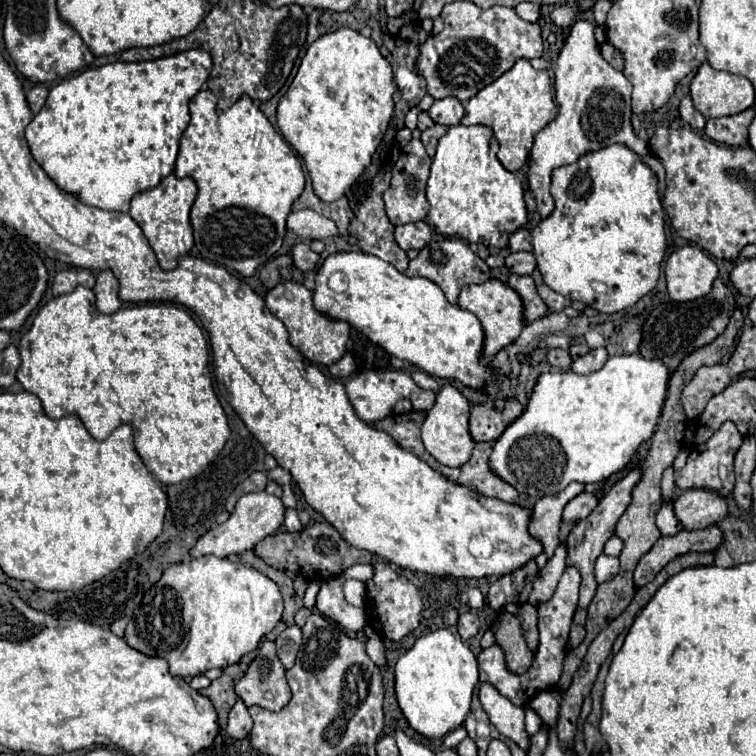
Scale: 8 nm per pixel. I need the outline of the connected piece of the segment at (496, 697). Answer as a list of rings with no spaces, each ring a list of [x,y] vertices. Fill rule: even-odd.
[[[490,683],[480,685],[480,703],[486,711],[490,723],[508,739],[512,739],[520,749],[528,751],[530,735],[524,731],[524,707],[516,707],[504,695],[500,695]]]

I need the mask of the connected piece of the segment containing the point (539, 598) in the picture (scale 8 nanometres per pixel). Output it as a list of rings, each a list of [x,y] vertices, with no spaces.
[[[560,543],[556,547],[554,555],[548,559],[548,563],[540,569],[540,575],[536,577],[534,589],[532,589],[530,597],[528,597],[528,603],[538,605],[538,603],[544,603],[544,601],[548,601],[552,597],[552,593],[554,593],[554,589],[558,585],[558,579],[566,569],[564,559],[566,559],[566,543]]]

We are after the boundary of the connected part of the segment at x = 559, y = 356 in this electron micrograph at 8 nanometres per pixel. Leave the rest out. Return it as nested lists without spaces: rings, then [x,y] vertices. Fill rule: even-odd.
[[[550,349],[548,351],[548,363],[556,369],[570,369],[570,353],[566,349]]]

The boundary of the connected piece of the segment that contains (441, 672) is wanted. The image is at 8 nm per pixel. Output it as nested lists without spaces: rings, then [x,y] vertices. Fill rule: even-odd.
[[[438,629],[432,631],[424,637],[420,637],[412,649],[408,649],[394,667],[394,681],[396,681],[396,699],[398,705],[406,717],[406,721],[410,723],[410,727],[420,733],[422,737],[428,739],[440,739],[446,733],[454,731],[456,727],[460,727],[470,711],[470,701],[472,701],[472,691],[478,683],[478,663],[474,653],[470,651],[470,647],[452,631],[448,629]]]

